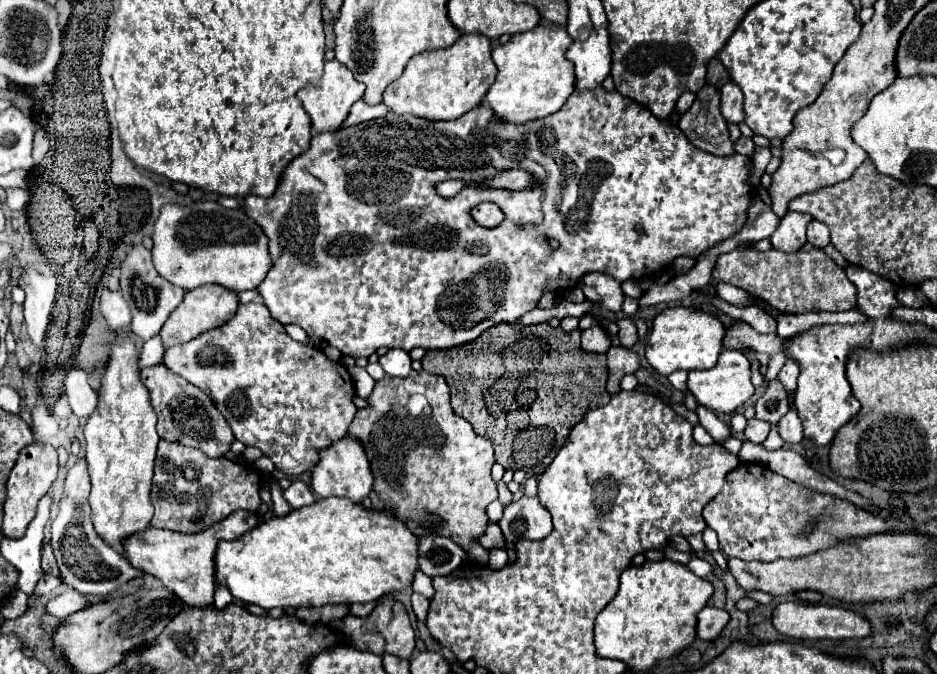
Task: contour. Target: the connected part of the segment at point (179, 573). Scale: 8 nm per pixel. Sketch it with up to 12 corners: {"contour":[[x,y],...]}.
{"contour":[[235,511],[195,535],[147,527],[121,541],[135,569],[189,607],[213,605],[221,539],[261,523]]}

